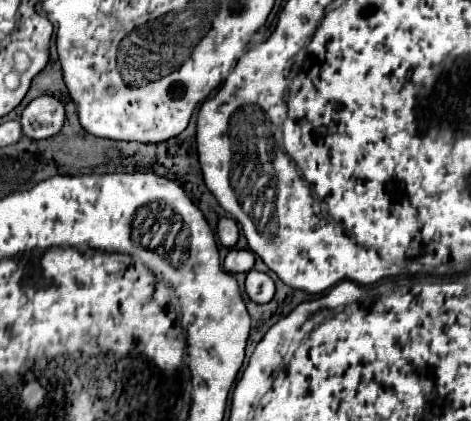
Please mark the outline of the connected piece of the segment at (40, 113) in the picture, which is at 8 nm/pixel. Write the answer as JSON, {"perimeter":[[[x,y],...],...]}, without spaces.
{"perimeter":[[[41,96],[29,102],[19,122],[21,122],[23,136],[33,138],[33,140],[51,138],[61,130],[65,122],[65,110],[57,98]]]}

